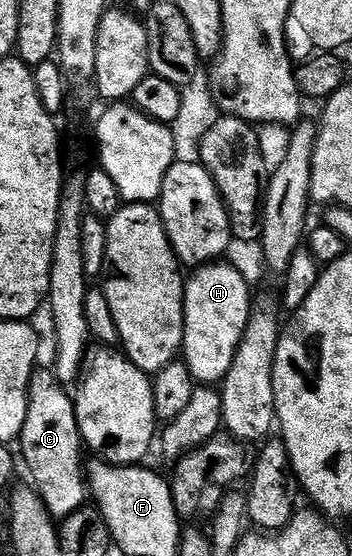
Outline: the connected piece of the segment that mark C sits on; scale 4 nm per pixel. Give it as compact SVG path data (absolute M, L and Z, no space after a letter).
M37 369L27 387L26 420L22 423L18 446L33 479L33 487L52 518L62 519L84 508L88 489L85 486L85 463L79 459L81 438L77 427L75 403L64 382L49 369Z

